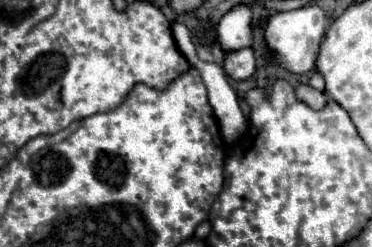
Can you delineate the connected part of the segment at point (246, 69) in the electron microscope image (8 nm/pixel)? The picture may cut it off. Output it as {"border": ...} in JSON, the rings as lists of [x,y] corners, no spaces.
{"border":[[[238,49],[236,53],[224,53],[224,69],[230,73],[232,79],[248,79],[252,77],[256,69],[256,57],[254,51],[248,49]]]}

